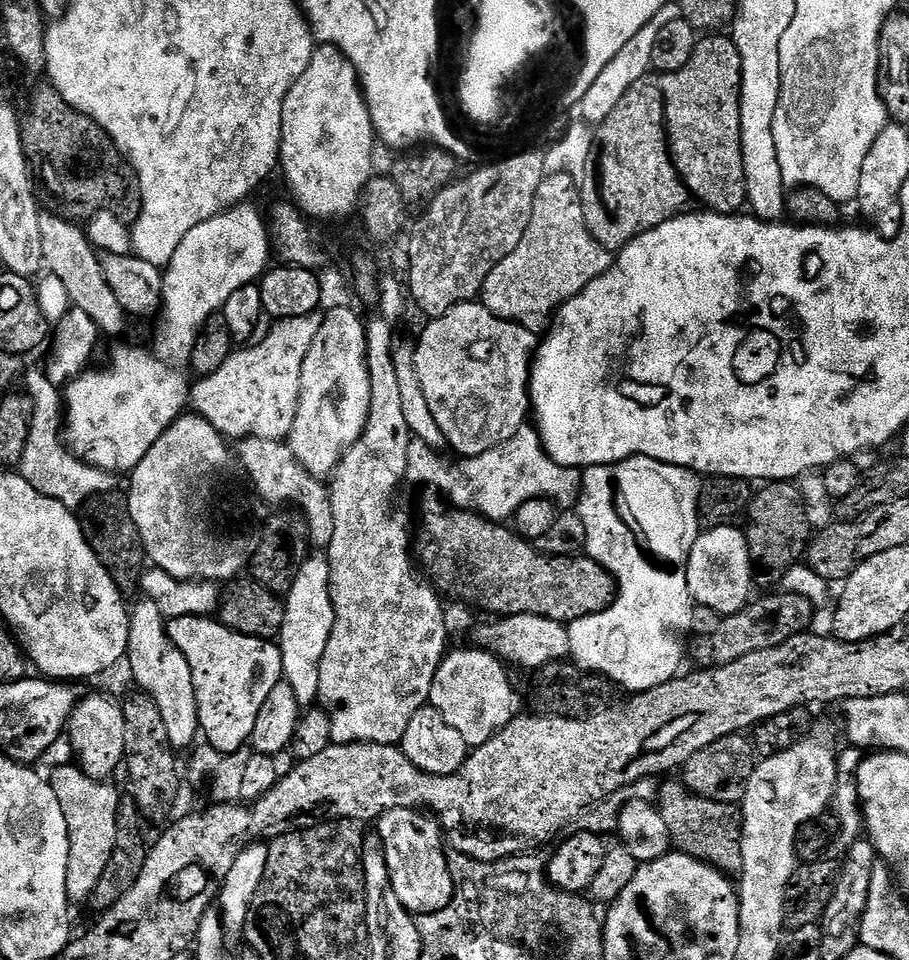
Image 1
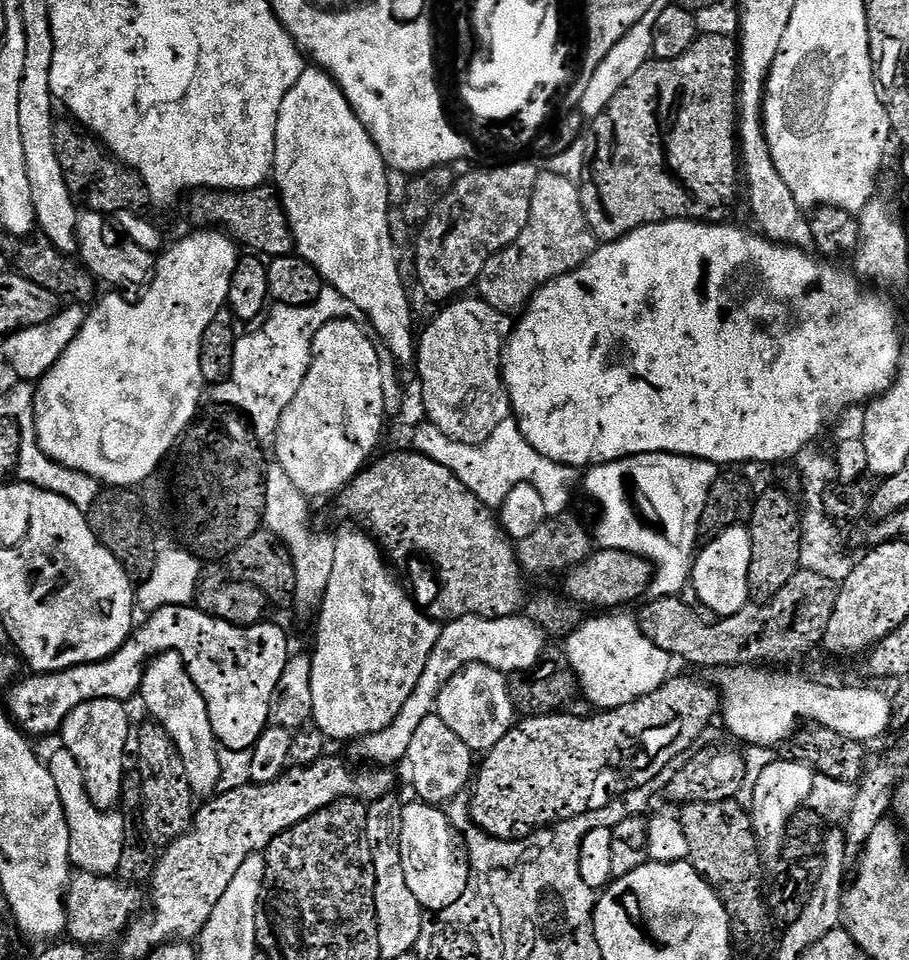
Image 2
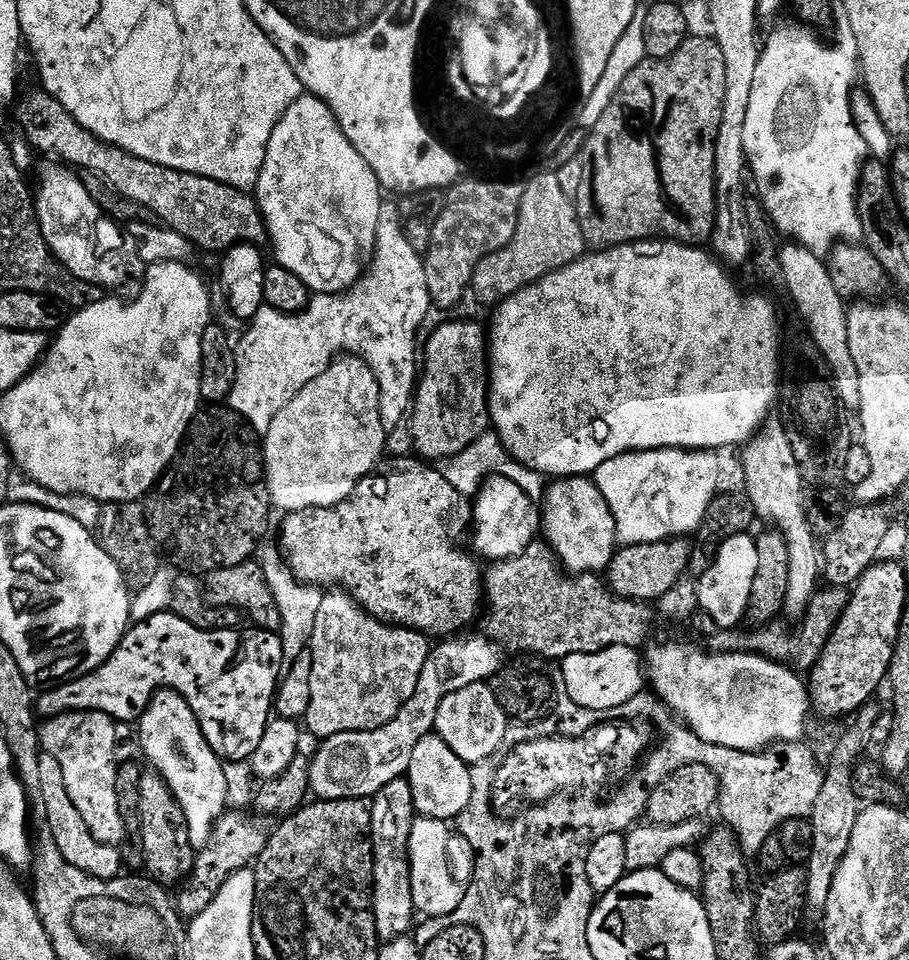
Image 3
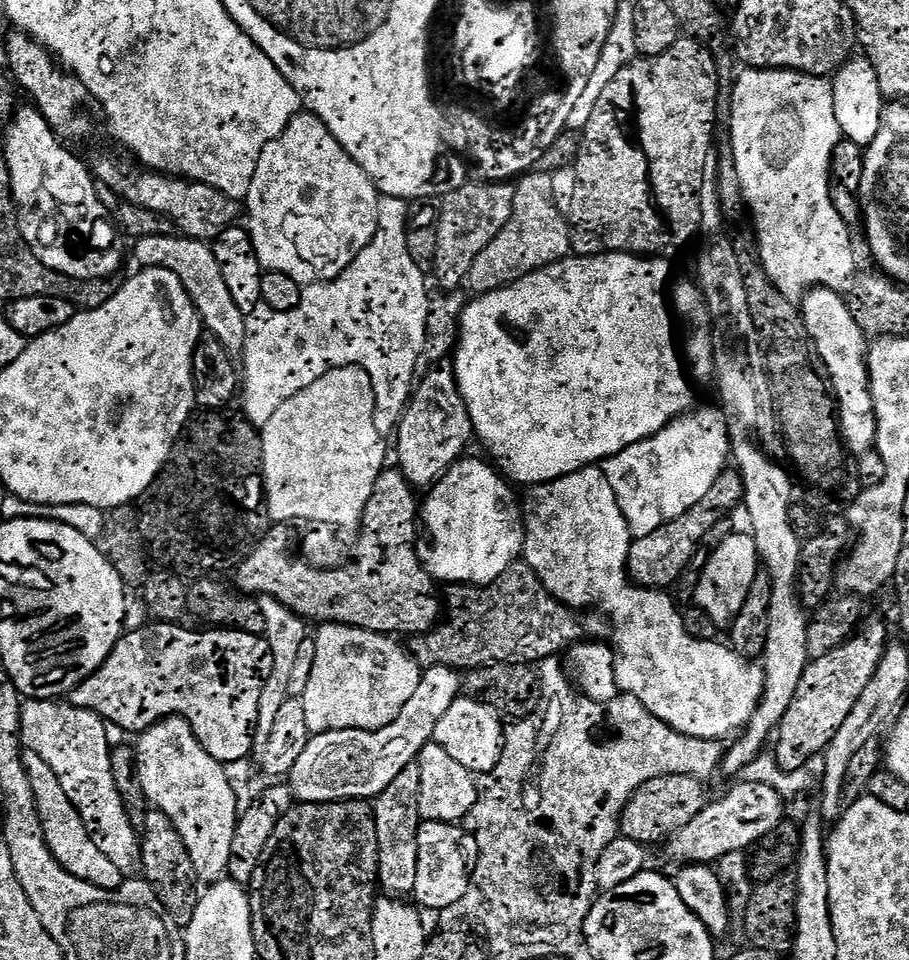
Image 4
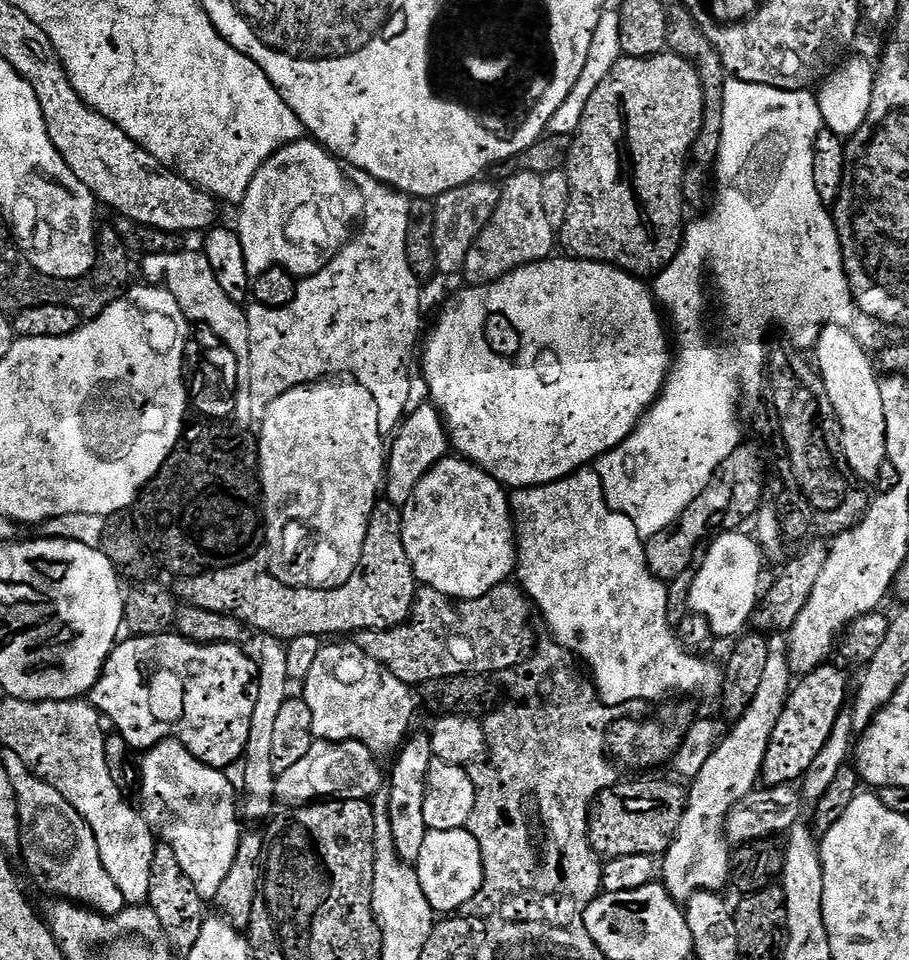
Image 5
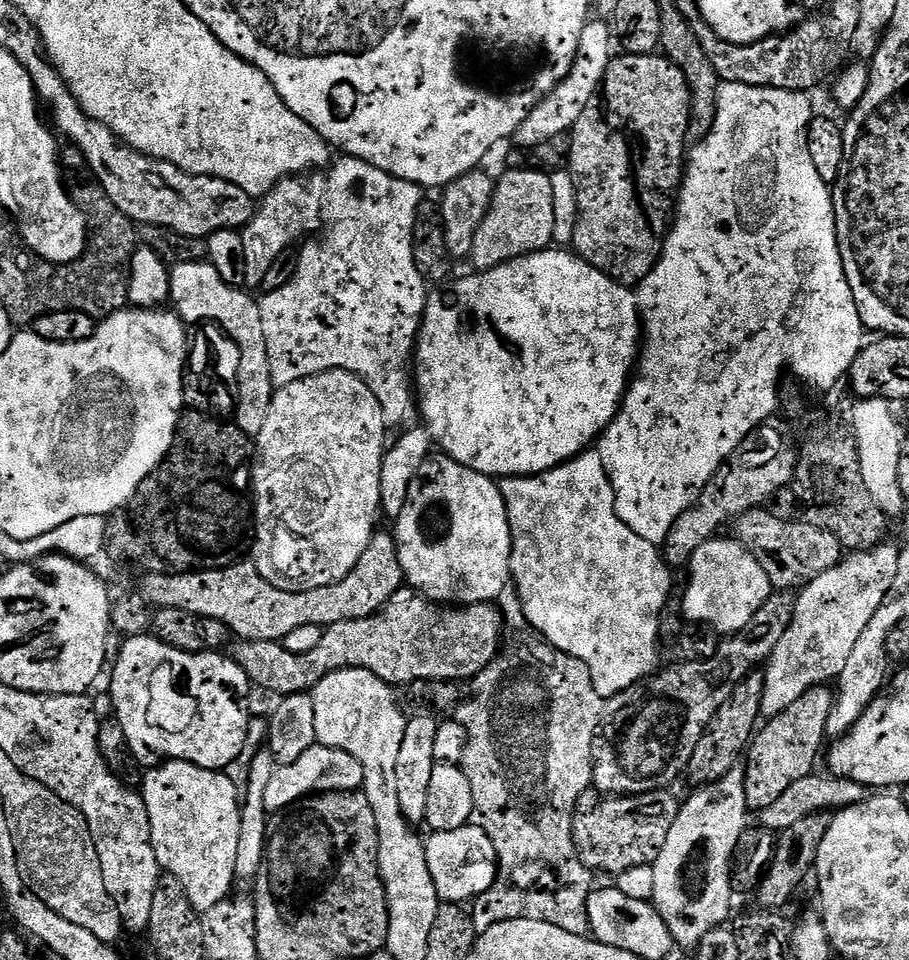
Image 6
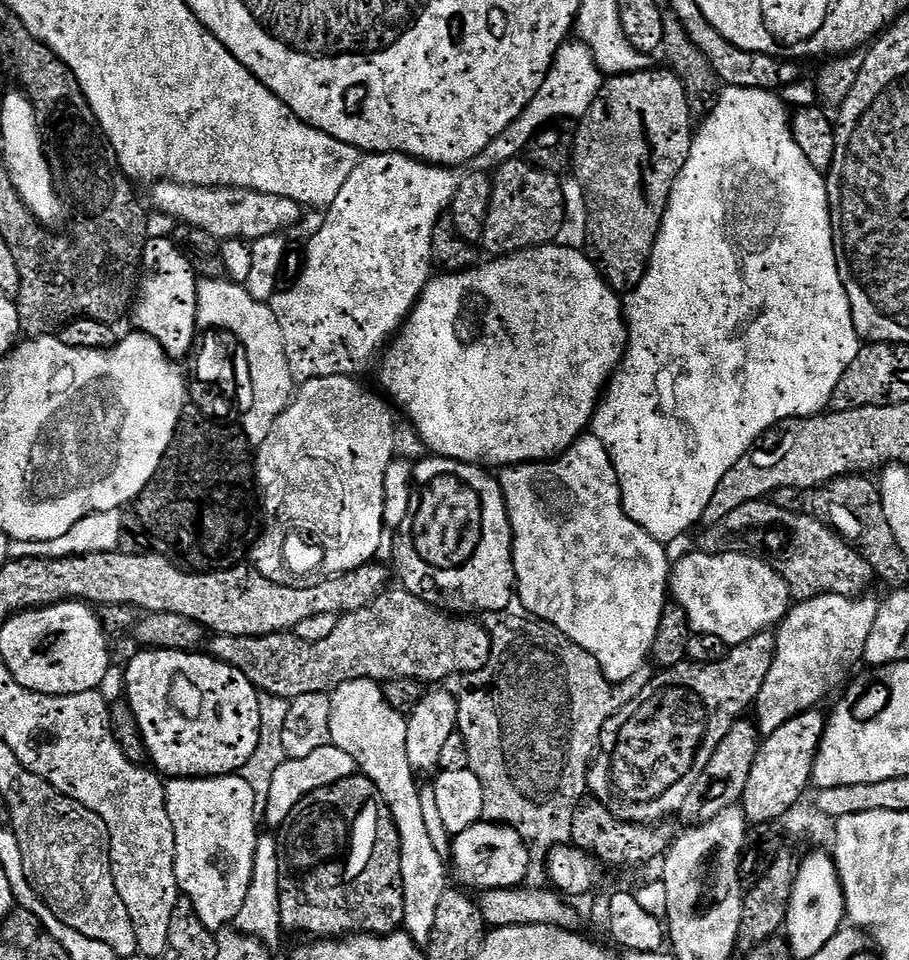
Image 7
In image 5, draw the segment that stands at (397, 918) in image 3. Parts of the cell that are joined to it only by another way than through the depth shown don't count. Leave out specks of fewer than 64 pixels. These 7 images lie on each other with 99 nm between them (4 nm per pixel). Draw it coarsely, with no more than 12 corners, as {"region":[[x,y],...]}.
{"region":[[431,735],[399,751],[388,811],[400,857],[422,854]]}

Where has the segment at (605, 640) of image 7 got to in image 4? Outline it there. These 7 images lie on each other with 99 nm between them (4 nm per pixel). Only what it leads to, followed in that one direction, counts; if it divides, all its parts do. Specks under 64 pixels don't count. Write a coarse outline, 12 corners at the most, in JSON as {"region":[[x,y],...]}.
{"region":[[603,467],[527,489],[523,563],[612,623],[621,693],[690,738],[750,722],[764,669],[628,578]]}

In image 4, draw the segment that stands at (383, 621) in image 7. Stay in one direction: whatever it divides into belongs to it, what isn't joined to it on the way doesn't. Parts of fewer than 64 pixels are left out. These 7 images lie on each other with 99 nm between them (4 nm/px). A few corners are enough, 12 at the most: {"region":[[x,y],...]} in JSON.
{"region":[[517,562],[450,584],[411,637],[421,669],[548,662],[584,636]]}

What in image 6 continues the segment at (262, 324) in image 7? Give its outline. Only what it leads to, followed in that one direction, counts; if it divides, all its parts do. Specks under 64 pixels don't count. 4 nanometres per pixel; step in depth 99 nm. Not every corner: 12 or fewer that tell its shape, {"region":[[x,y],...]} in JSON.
{"region":[[207,262],[171,269],[185,325],[240,347],[234,422],[259,437],[274,385],[260,305]]}

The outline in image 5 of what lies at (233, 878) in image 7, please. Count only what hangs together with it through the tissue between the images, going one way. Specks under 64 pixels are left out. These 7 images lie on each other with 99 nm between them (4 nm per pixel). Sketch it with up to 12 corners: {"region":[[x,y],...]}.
{"region":[[176,738],[138,768],[142,815],[215,901],[242,835],[237,789]]}

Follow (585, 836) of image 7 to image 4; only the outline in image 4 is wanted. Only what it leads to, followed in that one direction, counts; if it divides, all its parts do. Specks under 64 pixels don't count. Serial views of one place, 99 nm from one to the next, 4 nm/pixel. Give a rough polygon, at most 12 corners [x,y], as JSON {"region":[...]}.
{"region":[[692,776],[654,778],[630,798],[619,835],[669,841],[706,805]]}

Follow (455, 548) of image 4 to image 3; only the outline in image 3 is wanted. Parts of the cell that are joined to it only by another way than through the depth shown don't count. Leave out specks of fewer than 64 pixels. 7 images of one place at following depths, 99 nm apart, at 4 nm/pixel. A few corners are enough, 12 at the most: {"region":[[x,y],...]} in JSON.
{"region":[[496,478],[476,492],[471,547],[509,560],[538,536],[534,500]]}

